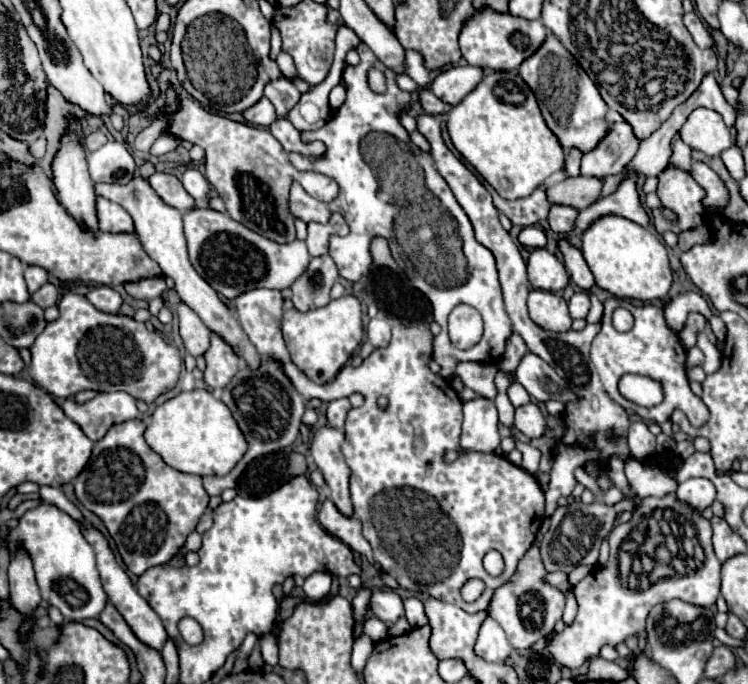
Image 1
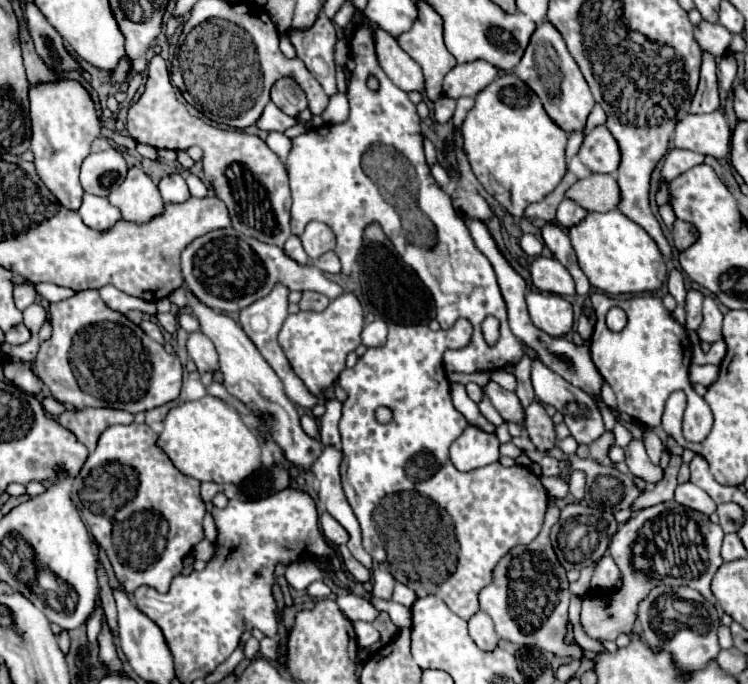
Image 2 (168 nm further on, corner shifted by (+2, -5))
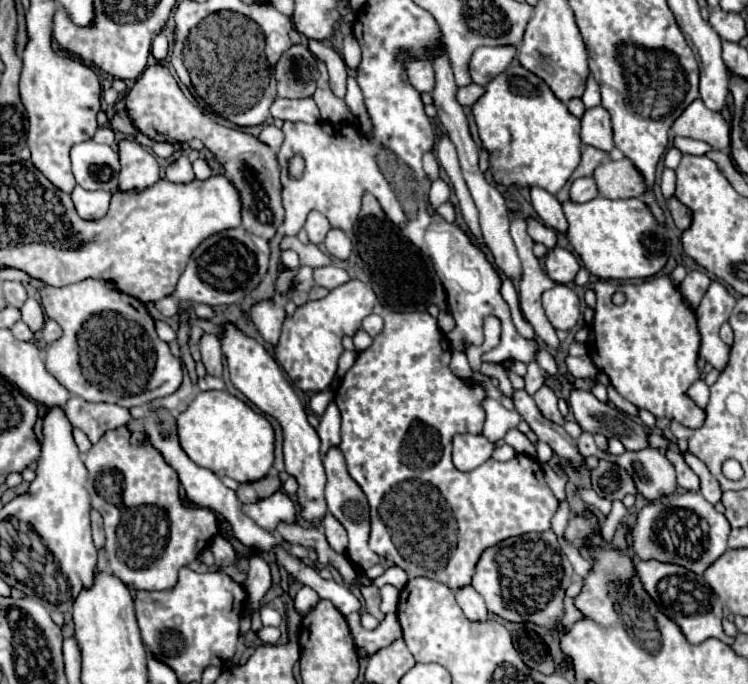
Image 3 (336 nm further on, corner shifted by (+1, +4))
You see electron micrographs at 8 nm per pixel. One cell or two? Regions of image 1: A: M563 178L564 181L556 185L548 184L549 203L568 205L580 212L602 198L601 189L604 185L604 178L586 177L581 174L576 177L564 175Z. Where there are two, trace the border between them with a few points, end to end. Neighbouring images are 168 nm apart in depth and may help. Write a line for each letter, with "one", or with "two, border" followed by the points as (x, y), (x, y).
A: one

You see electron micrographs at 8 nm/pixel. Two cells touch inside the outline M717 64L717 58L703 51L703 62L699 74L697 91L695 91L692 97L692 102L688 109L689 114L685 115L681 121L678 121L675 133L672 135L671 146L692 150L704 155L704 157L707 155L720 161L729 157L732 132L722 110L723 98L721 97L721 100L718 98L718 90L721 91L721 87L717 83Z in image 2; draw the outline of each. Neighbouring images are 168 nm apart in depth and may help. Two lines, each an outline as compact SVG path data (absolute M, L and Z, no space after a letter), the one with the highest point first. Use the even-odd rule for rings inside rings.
M703 51L699 84L692 97L688 113L706 114L722 108L723 98L721 97L721 100L718 98L718 90L721 91L721 87L717 83L717 64L717 58Z
M722 108L706 114L688 114L678 121L672 147L692 150L718 161L731 152L732 132Z

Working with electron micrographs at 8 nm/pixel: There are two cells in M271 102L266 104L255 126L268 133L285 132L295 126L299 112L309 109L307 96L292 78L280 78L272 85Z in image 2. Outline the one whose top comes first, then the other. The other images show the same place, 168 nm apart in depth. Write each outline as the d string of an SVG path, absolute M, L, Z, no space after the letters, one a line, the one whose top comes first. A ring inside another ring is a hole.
M280 78L272 85L271 101L288 116L296 117L299 112L309 109L307 96L292 78Z
M268 102L255 126L268 133L272 131L285 132L295 126L297 118L288 116L278 109L274 102Z

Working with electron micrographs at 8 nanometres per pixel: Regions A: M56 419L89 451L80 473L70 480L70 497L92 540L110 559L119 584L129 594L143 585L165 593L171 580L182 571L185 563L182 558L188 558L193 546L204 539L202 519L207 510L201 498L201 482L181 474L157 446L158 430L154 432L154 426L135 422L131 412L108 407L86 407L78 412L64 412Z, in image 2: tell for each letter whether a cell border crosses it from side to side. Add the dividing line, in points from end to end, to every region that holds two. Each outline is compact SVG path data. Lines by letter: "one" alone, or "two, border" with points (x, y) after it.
A: two, border (134, 422), (110, 425), (99, 436), (95, 447), (89, 453)

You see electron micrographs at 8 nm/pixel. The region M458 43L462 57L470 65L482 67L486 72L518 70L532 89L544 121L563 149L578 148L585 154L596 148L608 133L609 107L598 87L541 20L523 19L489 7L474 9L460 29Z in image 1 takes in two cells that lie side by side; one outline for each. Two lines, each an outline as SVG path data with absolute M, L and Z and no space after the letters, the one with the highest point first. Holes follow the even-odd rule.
M483 7L474 9L471 17L466 20L458 36L462 57L468 64L482 67L488 71L517 70L527 57L531 57L544 43L547 28L541 20L523 19L509 12L499 13L495 9Z
M547 32L544 43L517 68L520 77L530 86L548 128L558 137L562 148L578 148L585 154L592 151L608 133L609 107L598 87L581 69L575 57L561 44L554 33Z

